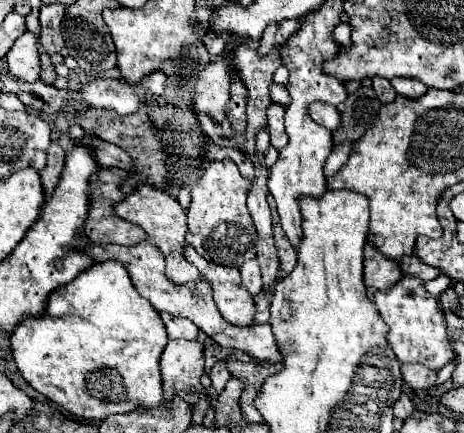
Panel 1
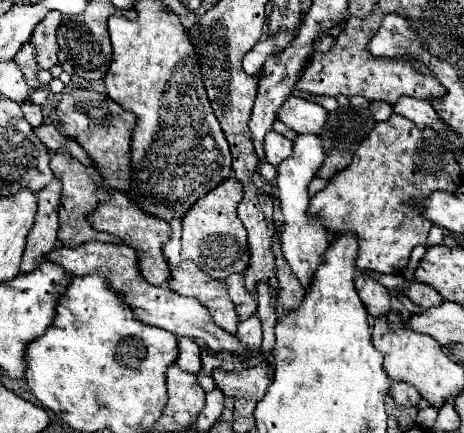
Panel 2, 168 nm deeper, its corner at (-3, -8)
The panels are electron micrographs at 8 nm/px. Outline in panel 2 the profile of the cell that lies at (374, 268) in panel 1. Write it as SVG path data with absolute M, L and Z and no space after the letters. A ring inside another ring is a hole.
M355 274L355 288L371 316L385 316L389 312L389 290L373 280L369 274Z

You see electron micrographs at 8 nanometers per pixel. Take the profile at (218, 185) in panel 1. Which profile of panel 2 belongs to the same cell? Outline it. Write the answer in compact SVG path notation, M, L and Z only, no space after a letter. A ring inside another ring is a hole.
M237 178L223 180L221 186L213 188L209 196L203 196L189 208L183 216L183 250L185 260L193 260L203 272L215 280L225 280L235 272L245 272L249 268L249 244L247 230L237 216L237 206L243 198L243 186Z

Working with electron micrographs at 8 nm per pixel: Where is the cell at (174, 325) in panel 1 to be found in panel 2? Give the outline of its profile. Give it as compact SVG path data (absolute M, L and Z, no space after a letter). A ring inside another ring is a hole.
M181 338L179 340L179 356L177 356L177 364L181 366L181 370L193 372L197 374L201 370L201 358L199 358L199 346L195 340L191 338Z

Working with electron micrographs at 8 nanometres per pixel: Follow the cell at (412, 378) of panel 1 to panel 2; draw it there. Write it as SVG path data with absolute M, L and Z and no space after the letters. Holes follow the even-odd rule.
M393 382L391 384L391 396L399 406L415 406L421 400L421 394L411 384Z

